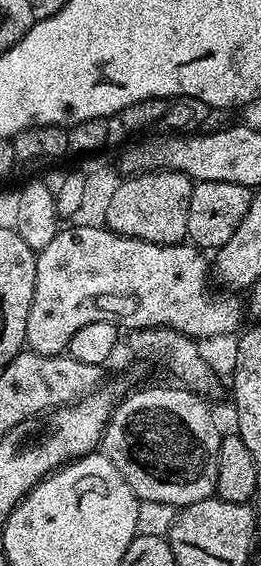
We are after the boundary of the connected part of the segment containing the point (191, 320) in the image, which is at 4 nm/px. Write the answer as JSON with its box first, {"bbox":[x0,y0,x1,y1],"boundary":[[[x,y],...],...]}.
{"bbox":[26,226,243,356],"boundary":[[[73,226],[63,227],[56,234],[56,238],[52,238],[52,242],[48,242],[48,246],[44,246],[41,252],[37,253],[36,286],[32,294],[32,306],[28,310],[28,322],[26,323],[26,344],[28,345],[29,351],[39,352],[45,356],[61,356],[66,352],[68,342],[72,342],[72,338],[76,335],[76,330],[81,330],[83,326],[88,326],[88,322],[100,322],[101,320],[111,320],[113,324],[117,324],[126,330],[133,330],[135,328],[174,328],[177,332],[182,332],[186,336],[192,336],[199,342],[210,340],[213,336],[226,336],[229,332],[235,331],[234,333],[237,333],[243,327],[243,301],[241,304],[234,297],[237,295],[231,294],[226,290],[222,290],[219,296],[214,292],[210,292],[210,284],[206,281],[206,272],[208,276],[208,260],[207,257],[205,260],[202,256],[205,255],[189,242],[183,242],[181,244],[144,242],[131,236],[122,236],[118,232],[111,232],[105,226],[100,228],[96,226],[80,226],[78,228]]]}

